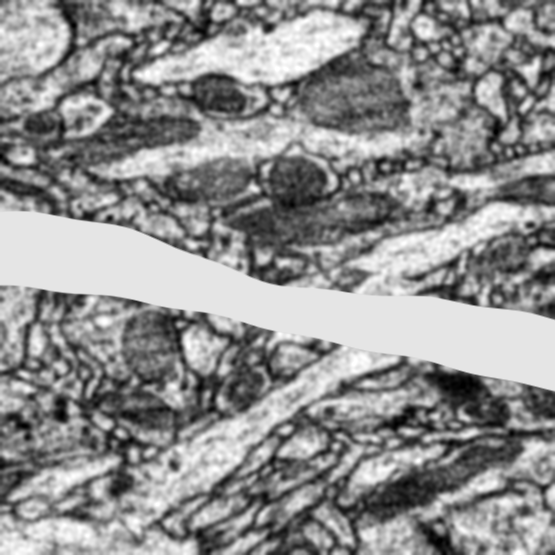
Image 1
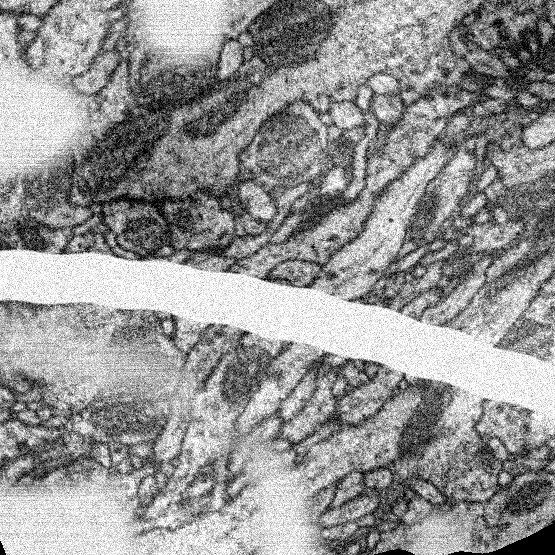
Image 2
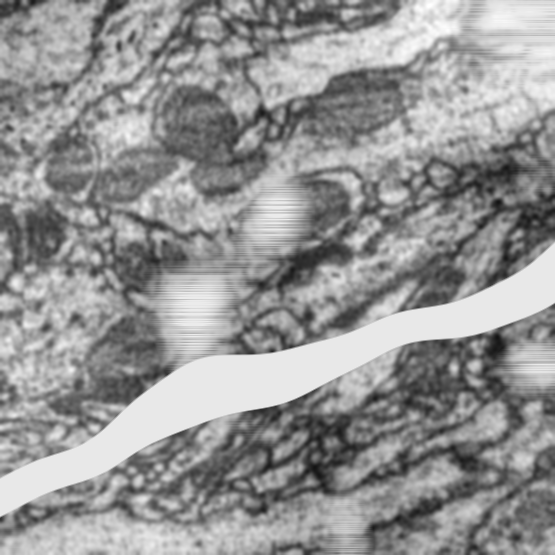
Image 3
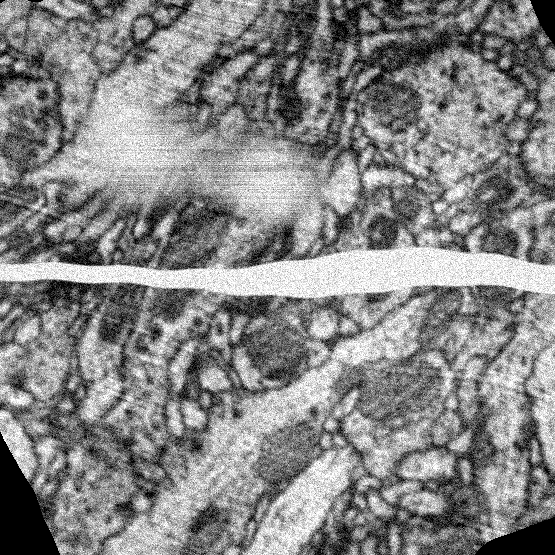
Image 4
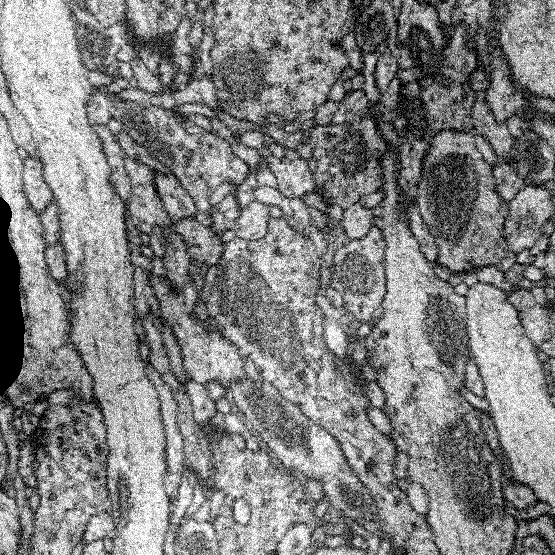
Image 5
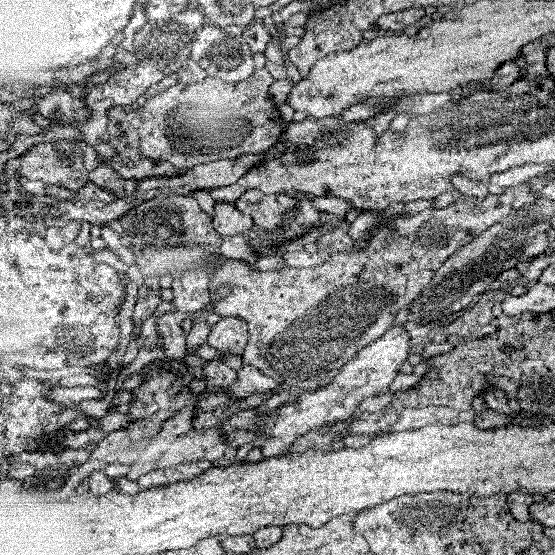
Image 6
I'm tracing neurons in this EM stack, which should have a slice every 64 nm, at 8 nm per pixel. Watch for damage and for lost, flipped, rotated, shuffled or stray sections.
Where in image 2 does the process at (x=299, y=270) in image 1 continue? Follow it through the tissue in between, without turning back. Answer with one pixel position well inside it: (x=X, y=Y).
(x=261, y=205)

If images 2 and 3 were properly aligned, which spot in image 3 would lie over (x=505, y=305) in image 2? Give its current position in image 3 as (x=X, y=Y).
(x=519, y=463)

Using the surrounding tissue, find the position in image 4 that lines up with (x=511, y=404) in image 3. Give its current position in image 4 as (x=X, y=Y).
(x=60, y=239)

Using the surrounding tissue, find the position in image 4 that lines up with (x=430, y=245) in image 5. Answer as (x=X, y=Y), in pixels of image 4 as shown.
(x=346, y=403)

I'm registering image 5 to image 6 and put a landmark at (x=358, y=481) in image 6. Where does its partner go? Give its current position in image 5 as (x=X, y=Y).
(x=113, y=366)

